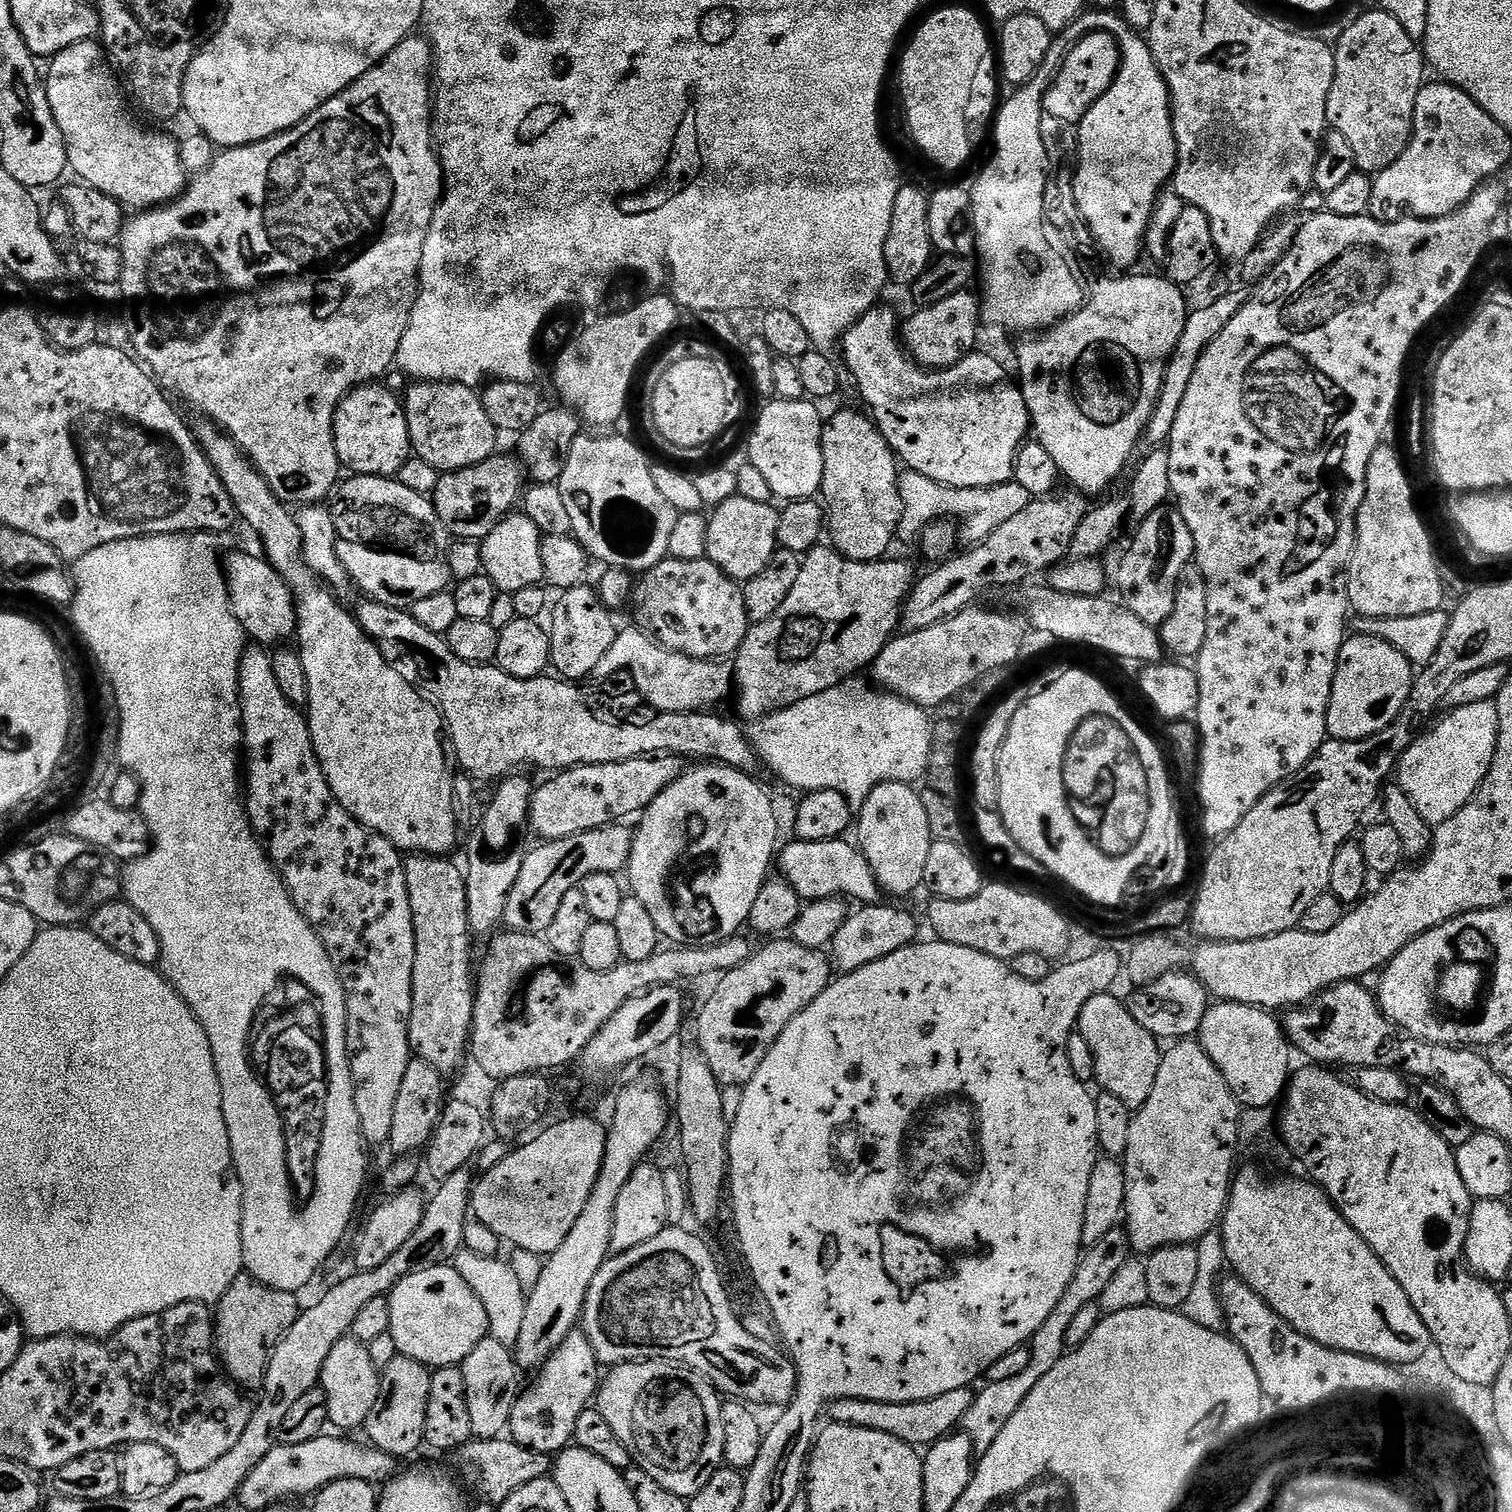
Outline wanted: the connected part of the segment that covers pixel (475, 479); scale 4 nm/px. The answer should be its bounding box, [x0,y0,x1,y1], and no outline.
[430,454,526,542]

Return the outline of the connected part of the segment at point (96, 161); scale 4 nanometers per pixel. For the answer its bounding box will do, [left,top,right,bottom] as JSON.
[46,43,185,210]

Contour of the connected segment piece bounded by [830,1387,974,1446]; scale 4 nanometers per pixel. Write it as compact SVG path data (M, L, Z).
M971 1387L959 1388L958 1390L950 1390L950 1394L938 1394L938 1398L930 1398L922 1402L902 1402L895 1404L894 1402L874 1402L873 1400L834 1400L830 1405L830 1417L833 1424L853 1424L854 1426L862 1426L868 1430L882 1430L886 1434L894 1434L894 1438L898 1438L902 1442L913 1446L931 1446L940 1441L949 1432L961 1427L966 1410L970 1410L974 1392Z

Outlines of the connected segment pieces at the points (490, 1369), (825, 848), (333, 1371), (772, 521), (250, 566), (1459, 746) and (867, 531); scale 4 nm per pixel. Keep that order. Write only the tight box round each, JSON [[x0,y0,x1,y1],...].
[[459,1338,522,1440],[778,839,874,902],[319,1338,381,1429],[708,496,779,582],[224,554,296,646],[1398,700,1500,826],[819,408,904,564]]

